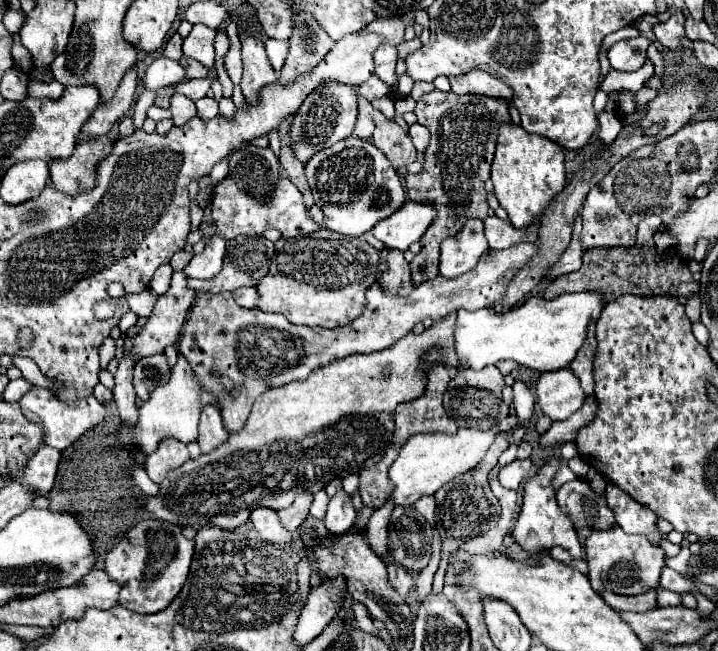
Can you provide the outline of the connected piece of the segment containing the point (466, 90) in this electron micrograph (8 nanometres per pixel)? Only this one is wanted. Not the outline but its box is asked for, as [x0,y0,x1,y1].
[449,68,511,100]

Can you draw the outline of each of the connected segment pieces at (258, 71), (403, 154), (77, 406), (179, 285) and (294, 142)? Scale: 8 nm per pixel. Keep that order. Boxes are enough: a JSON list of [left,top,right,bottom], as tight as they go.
[[239,36,277,102],[373,110,417,168],[21,388,105,450],[125,270,197,358],[289,82,357,164]]

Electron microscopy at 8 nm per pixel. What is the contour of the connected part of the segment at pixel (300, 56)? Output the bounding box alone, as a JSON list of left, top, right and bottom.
[279,12,333,82]

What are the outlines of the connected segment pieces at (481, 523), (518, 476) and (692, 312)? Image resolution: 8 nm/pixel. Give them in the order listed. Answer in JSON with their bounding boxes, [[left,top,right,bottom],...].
[[435,434,509,554],[499,458,533,490],[685,294,701,322]]

